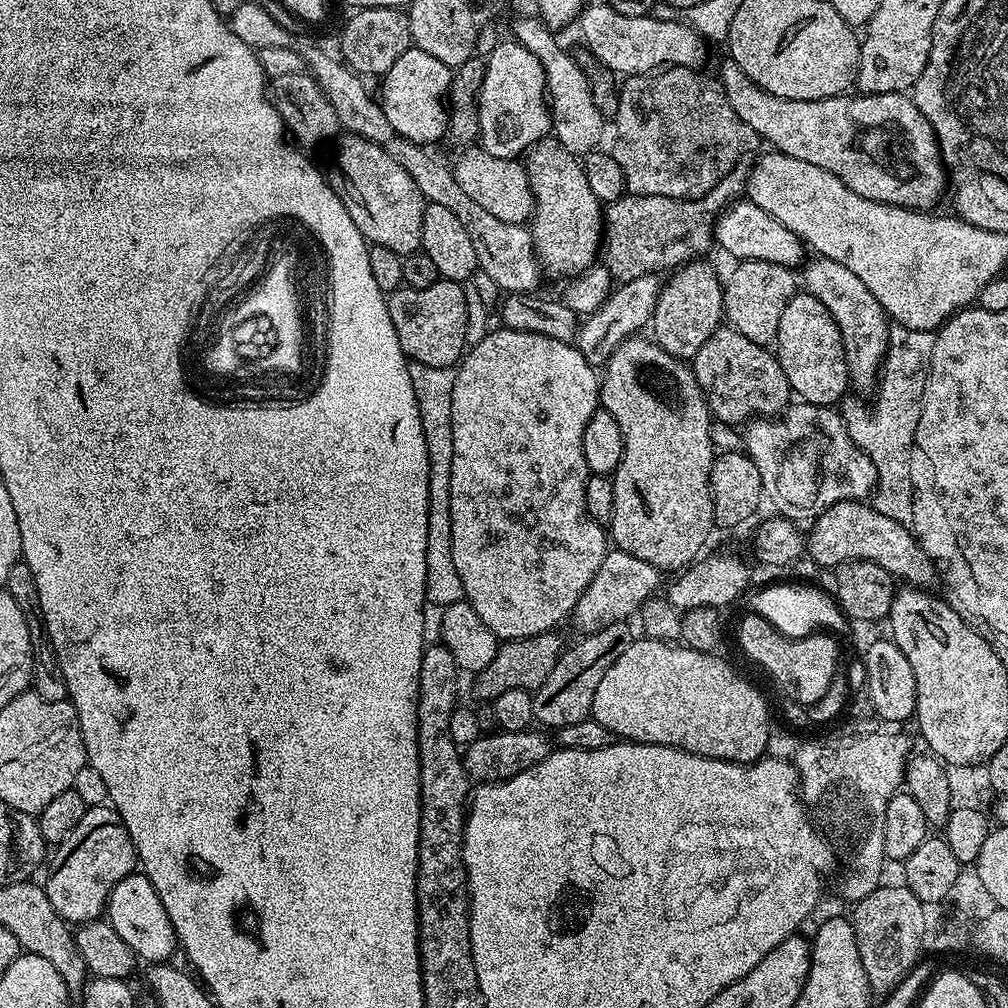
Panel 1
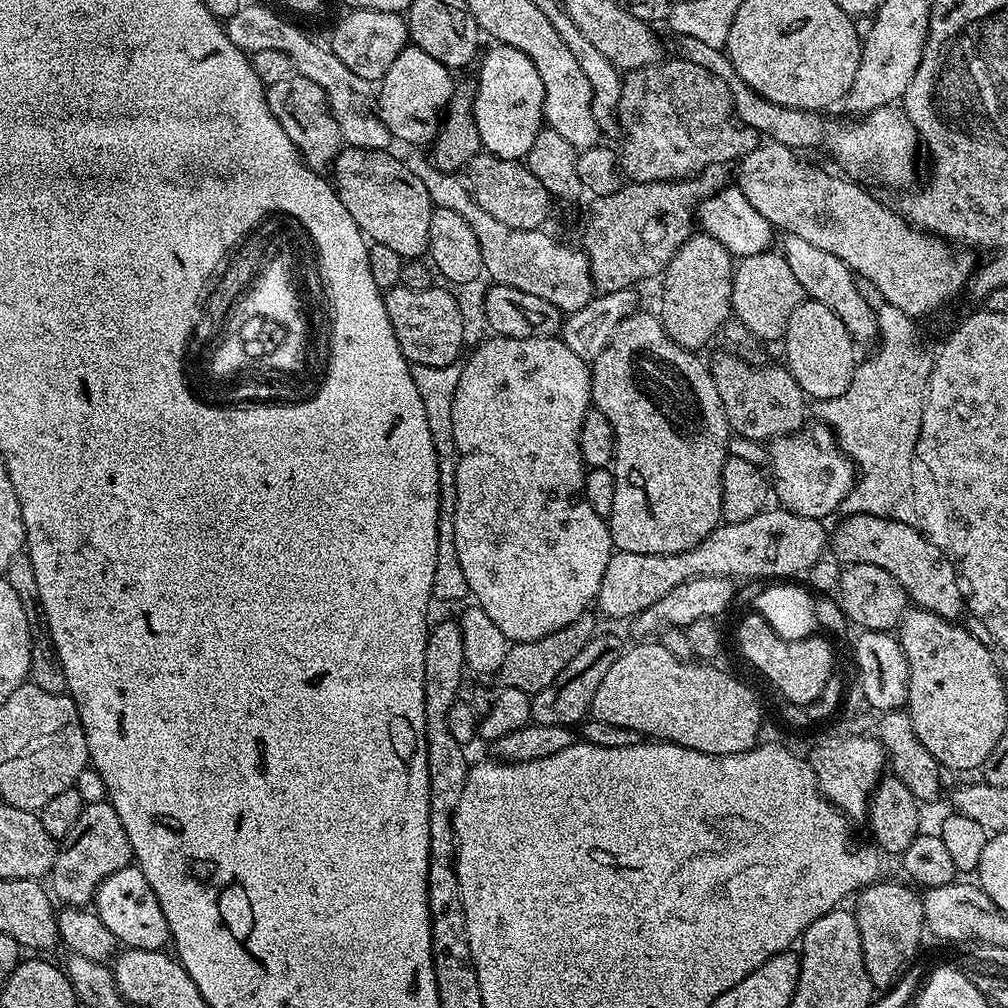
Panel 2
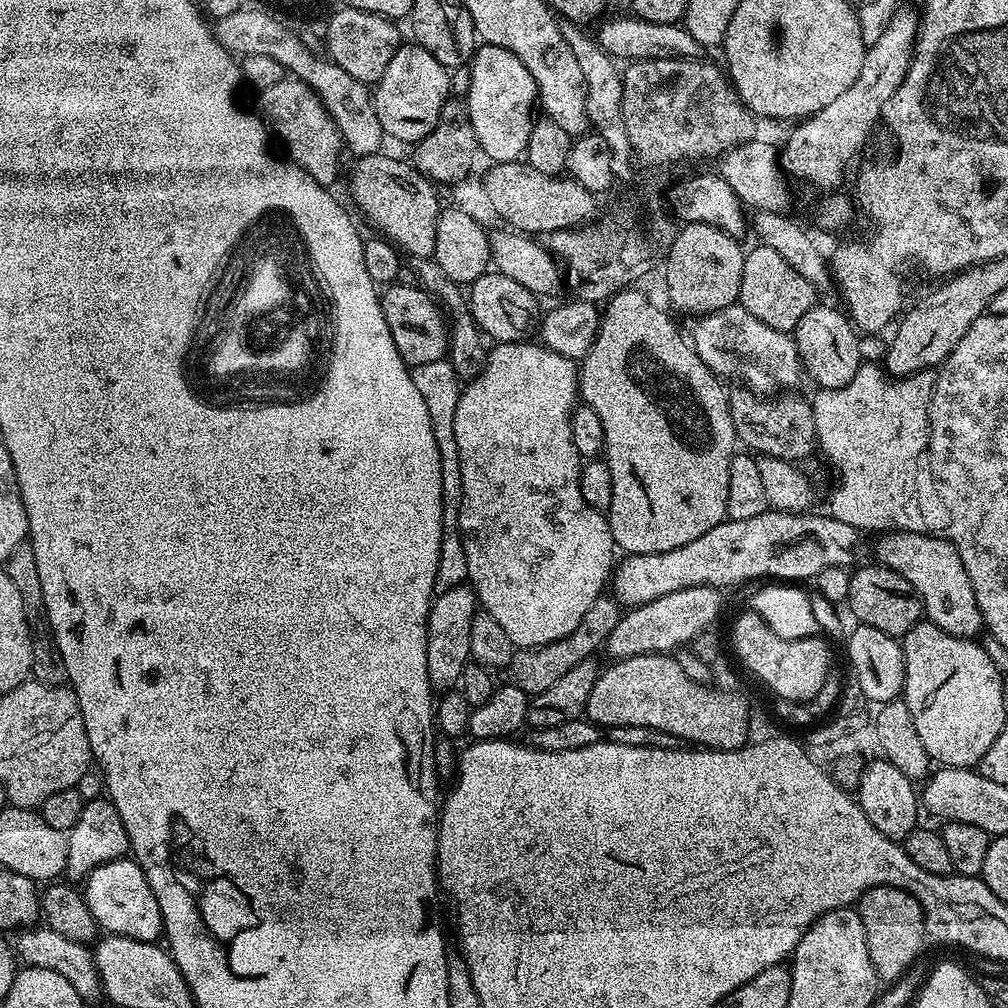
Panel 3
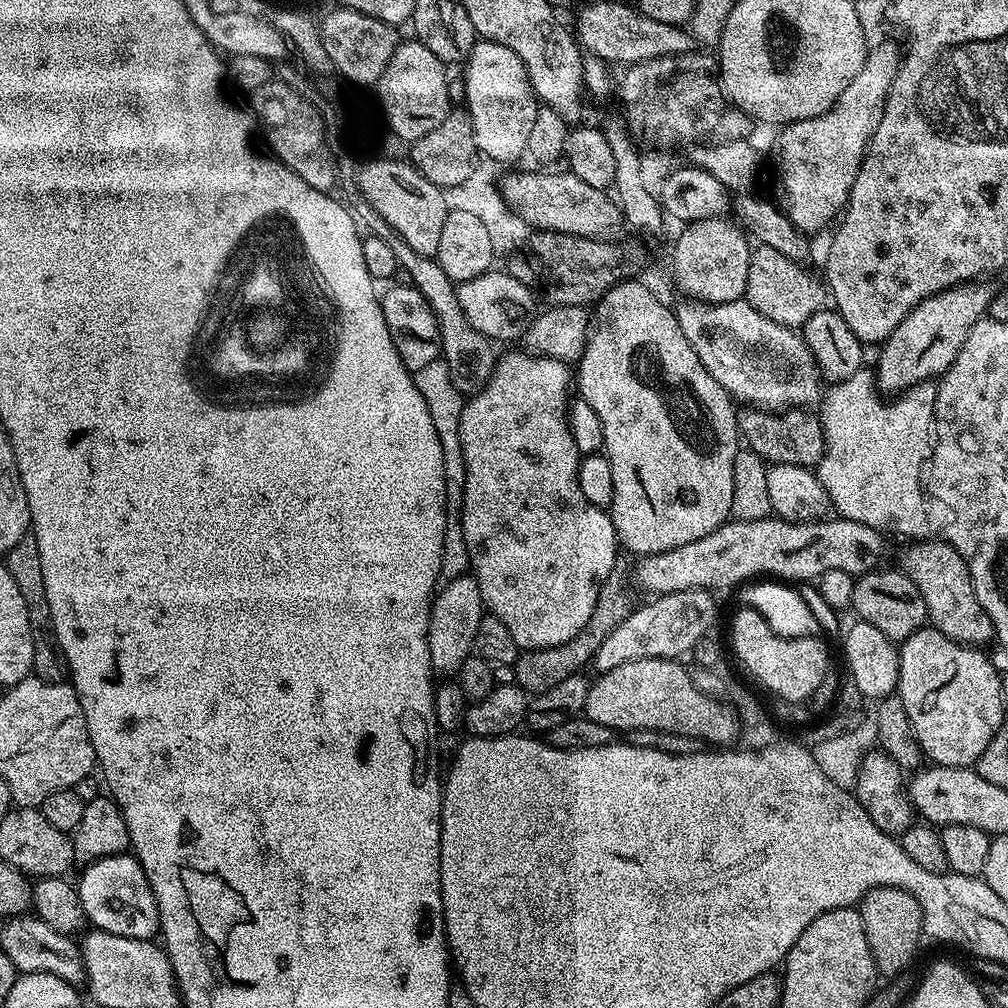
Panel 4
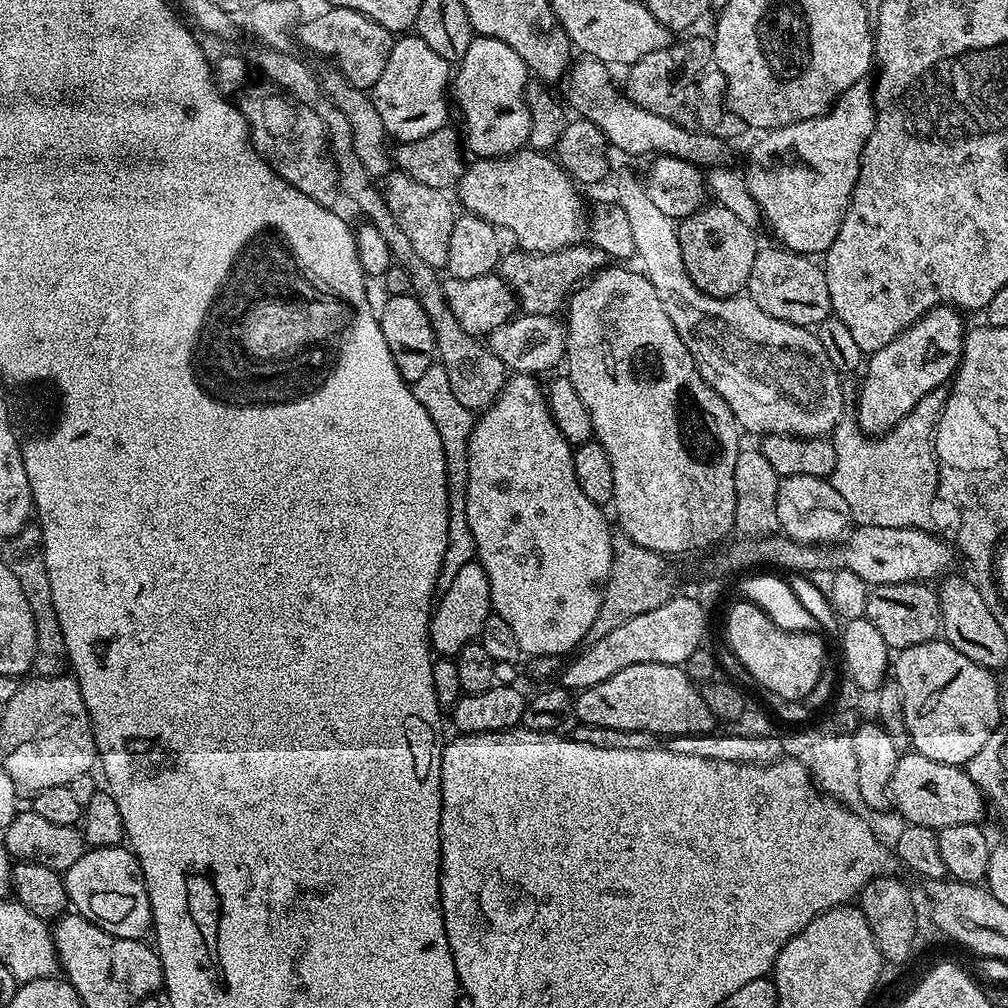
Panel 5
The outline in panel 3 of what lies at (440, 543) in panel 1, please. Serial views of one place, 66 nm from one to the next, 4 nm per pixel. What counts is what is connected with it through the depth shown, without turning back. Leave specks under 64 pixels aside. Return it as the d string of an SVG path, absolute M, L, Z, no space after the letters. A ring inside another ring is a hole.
M445 358L438 362L426 362L415 365L411 369L414 386L418 386L418 394L422 394L422 402L426 402L426 414L430 414L430 426L434 426L434 442L438 442L438 450L442 457L442 502L444 517L442 526L442 550L438 554L438 574L436 575L436 592L446 592L468 580L466 566L466 550L460 537L460 507L462 506L462 470L458 442L454 438L454 412L458 410L458 398L462 391L462 381L456 375L451 360Z

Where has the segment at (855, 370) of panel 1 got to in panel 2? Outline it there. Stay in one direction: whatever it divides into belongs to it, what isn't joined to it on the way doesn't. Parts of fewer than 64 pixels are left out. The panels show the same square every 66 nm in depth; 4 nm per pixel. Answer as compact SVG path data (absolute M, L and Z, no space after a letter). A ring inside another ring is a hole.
M785 235L783 239L782 255L790 265L794 278L798 278L798 286L804 288L807 299L822 302L822 306L830 306L830 310L834 310L834 314L842 318L846 330L850 330L857 345L864 346L867 340L875 341L878 336L876 308L868 305L867 298L860 293L861 285L856 273L848 269L842 258L834 258L834 254L829 254L819 246L813 246L803 238Z

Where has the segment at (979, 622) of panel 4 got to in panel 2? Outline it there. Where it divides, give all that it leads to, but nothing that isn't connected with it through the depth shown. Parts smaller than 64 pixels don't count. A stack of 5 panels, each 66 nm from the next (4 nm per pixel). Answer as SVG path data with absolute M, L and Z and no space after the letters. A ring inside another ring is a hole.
M854 513L845 515L842 520L830 536L831 555L841 565L882 566L886 574L894 574L894 578L902 582L915 607L925 608L927 612L953 622L959 621L960 615L965 615L966 597L960 574L952 557L934 541L923 536L917 528L906 526L906 522L887 520L874 514Z

